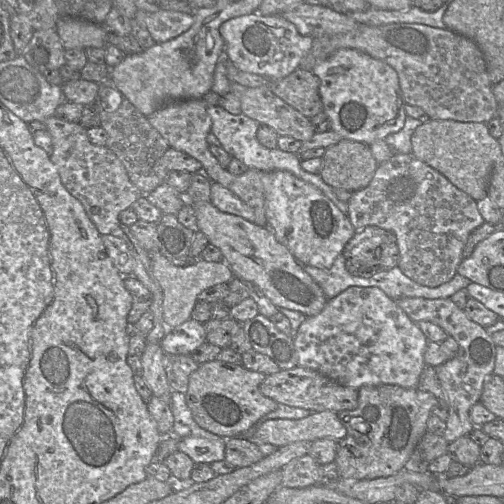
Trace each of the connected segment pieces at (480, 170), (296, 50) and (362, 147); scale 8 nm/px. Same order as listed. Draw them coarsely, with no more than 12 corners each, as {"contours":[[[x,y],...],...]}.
{"contours":[[[429,120],[412,153],[478,201],[502,154],[487,123]],[[282,15],[223,22],[225,53],[269,80],[295,71],[314,41]],[[347,139],[327,148],[322,180],[350,192],[379,165],[369,145]]]}

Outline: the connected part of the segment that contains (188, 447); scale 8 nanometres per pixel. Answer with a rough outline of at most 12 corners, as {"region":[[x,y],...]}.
{"region":[[185,394],[170,395],[172,435],[194,463],[225,459],[226,439],[201,428]]}

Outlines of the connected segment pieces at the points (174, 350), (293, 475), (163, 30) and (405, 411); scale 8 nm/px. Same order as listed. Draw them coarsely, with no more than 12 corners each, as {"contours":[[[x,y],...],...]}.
{"contours":[[[189,319],[167,329],[166,355],[190,355],[206,342],[204,325]],[[309,454],[281,469],[281,486],[318,485],[322,466]],[[138,10],[136,28],[156,43],[174,39],[195,22],[193,14]],[[364,385],[338,417],[340,479],[403,469],[438,398]]]}

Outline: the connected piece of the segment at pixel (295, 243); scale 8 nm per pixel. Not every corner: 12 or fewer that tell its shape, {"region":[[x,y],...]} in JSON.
{"region":[[262,176],[267,225],[298,262],[330,268],[356,230],[318,188]]}

